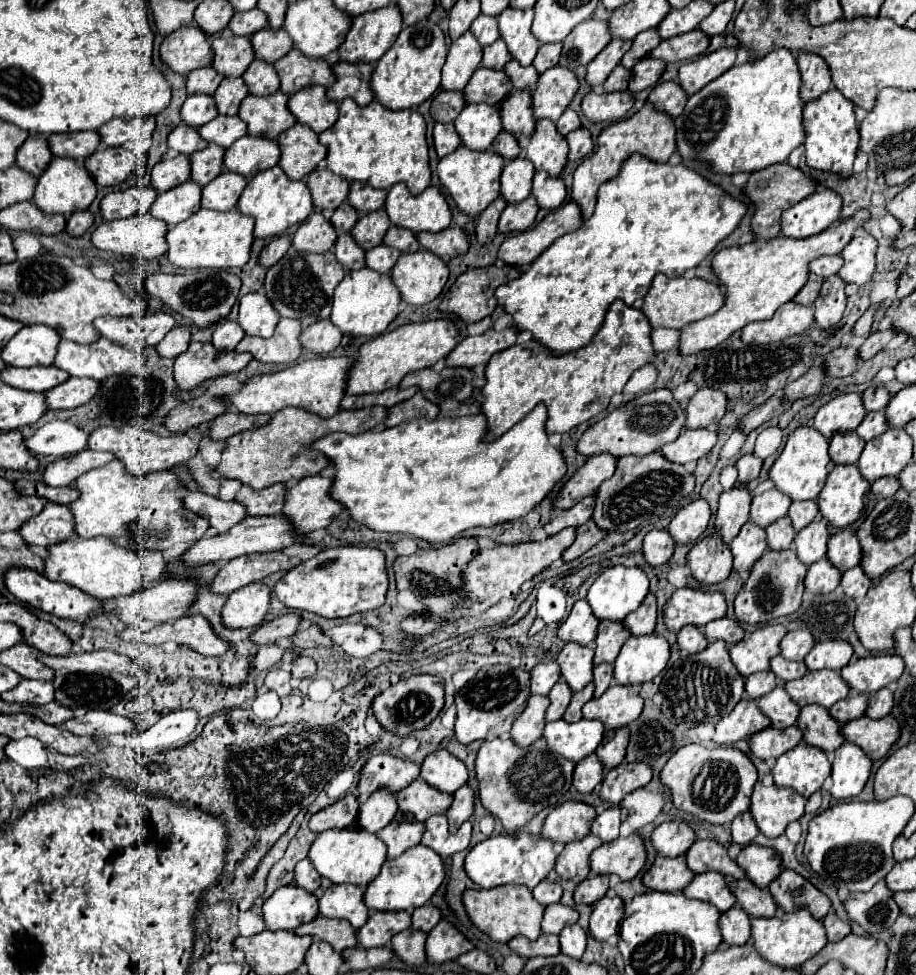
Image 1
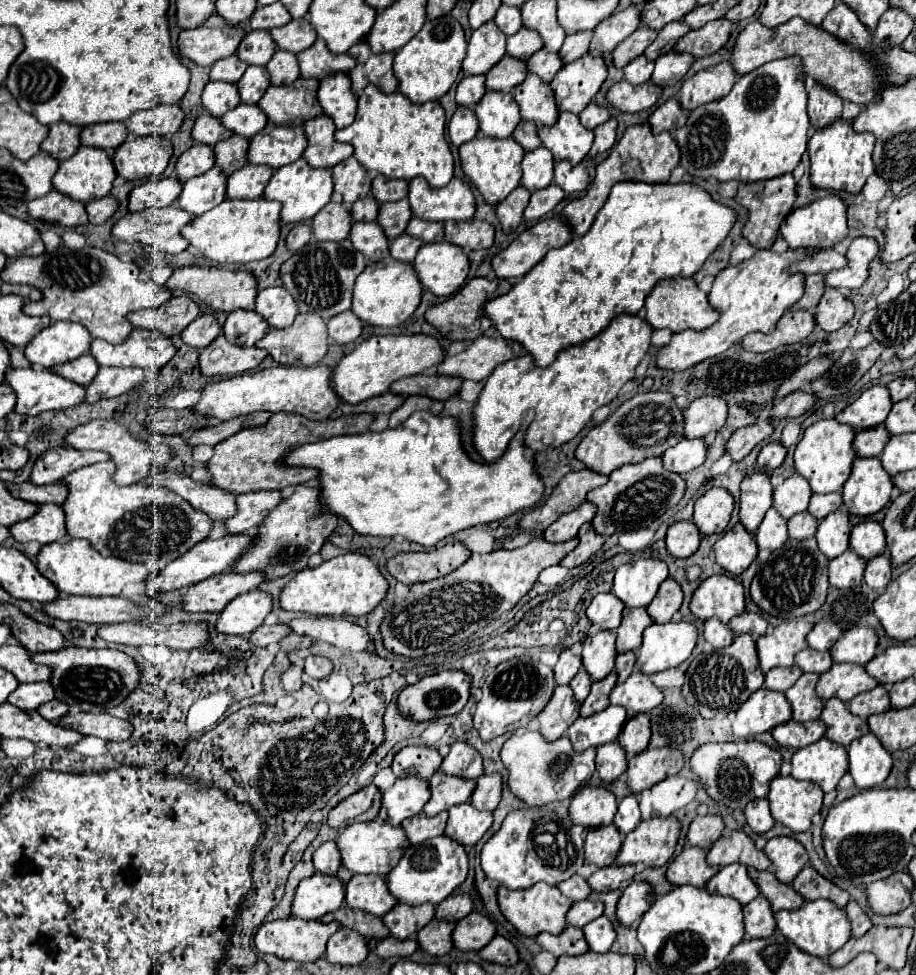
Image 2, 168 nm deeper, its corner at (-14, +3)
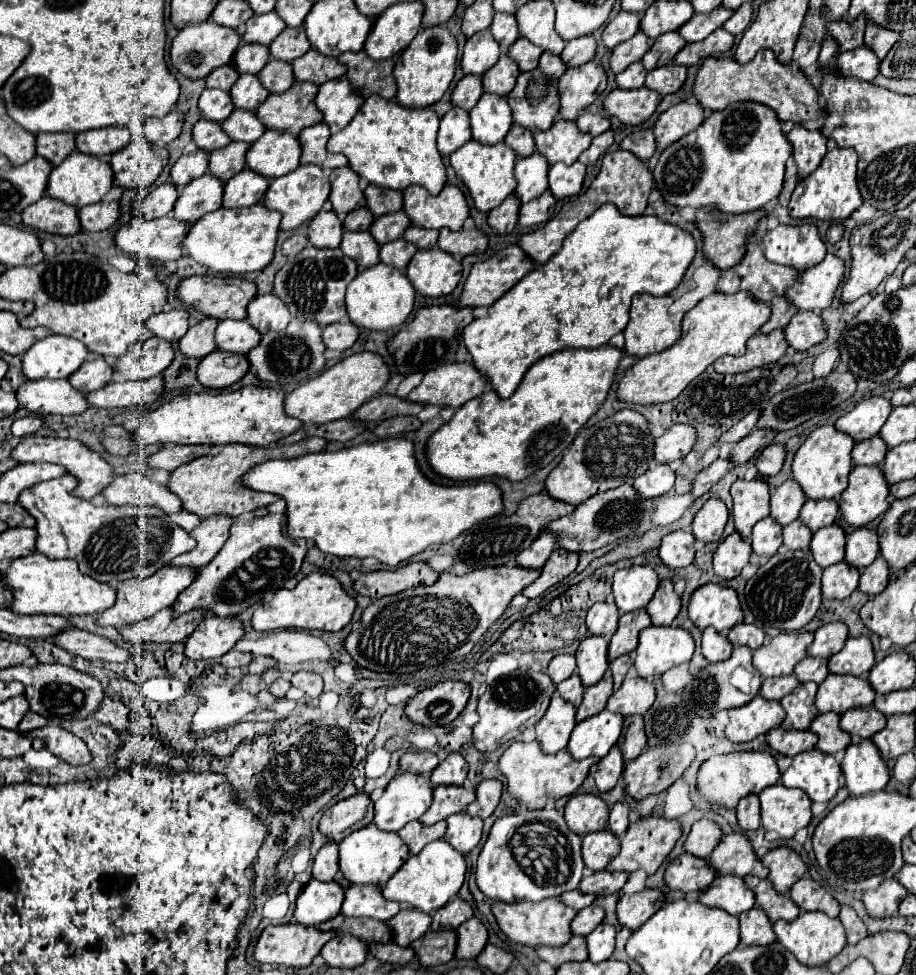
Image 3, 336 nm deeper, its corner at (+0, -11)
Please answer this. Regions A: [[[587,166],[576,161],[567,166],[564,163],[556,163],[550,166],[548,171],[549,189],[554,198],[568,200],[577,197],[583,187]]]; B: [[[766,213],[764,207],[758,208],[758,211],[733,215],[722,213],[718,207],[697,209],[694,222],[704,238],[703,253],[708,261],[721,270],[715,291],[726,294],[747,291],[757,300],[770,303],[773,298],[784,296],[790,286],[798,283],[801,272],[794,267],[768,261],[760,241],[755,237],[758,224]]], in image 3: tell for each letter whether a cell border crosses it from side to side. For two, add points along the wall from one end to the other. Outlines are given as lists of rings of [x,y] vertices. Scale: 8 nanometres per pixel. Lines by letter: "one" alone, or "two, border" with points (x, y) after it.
A: one
B: two, border (754, 235), (748, 239), (746, 251), (742, 259), (728, 269), (721, 270)

